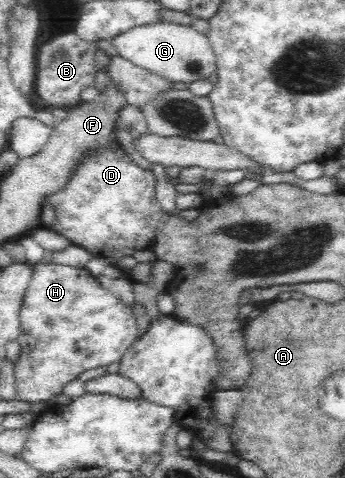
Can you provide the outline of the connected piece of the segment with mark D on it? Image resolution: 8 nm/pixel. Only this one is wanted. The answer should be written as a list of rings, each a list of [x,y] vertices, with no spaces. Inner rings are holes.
[[[117,140],[84,155],[75,166],[75,171],[71,172],[64,188],[48,196],[46,203],[56,213],[50,227],[52,230],[68,238],[71,243],[84,247],[95,257],[108,258],[112,262],[118,262],[124,256],[132,256],[138,250],[146,250],[156,236],[157,224],[164,213],[156,199],[154,173],[150,169],[142,169],[132,161]]]

